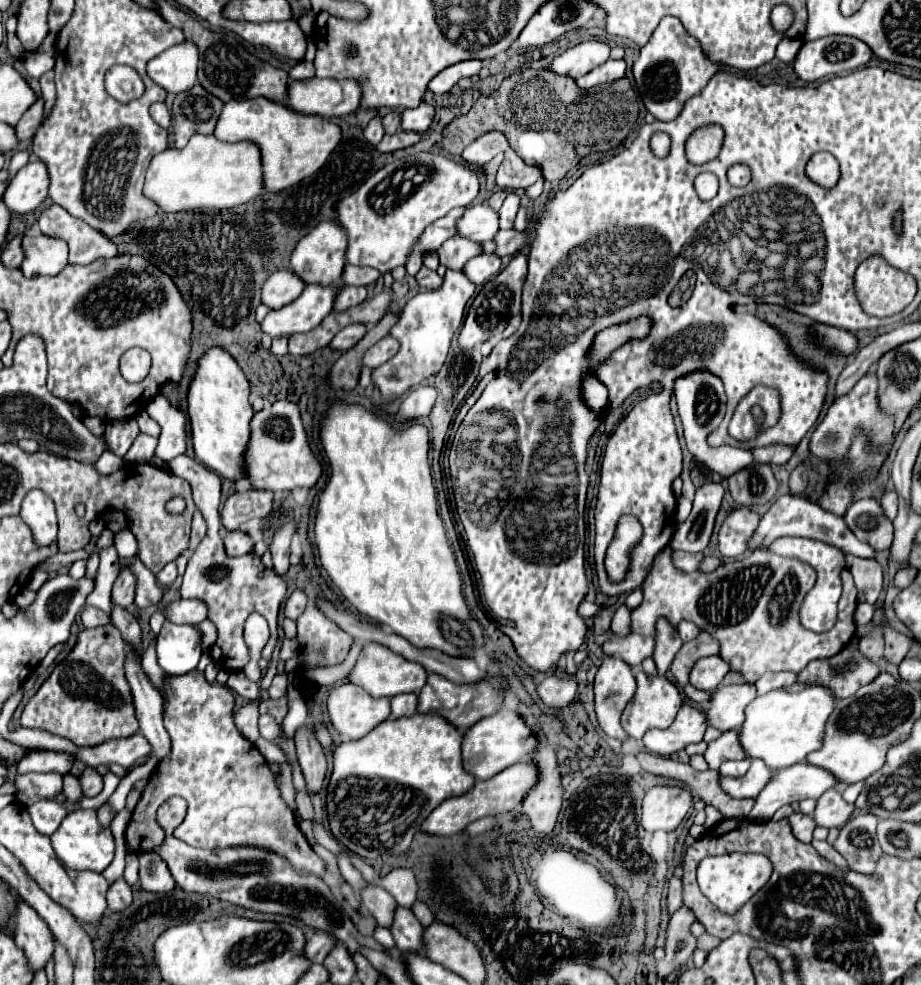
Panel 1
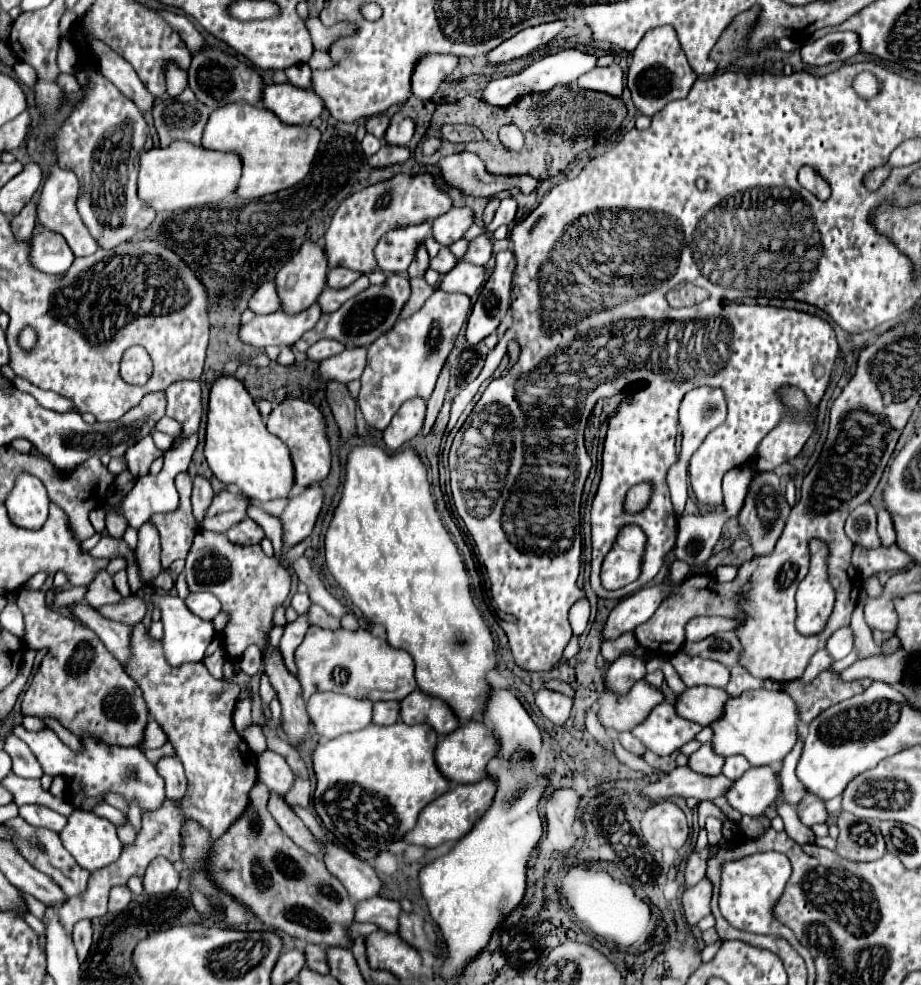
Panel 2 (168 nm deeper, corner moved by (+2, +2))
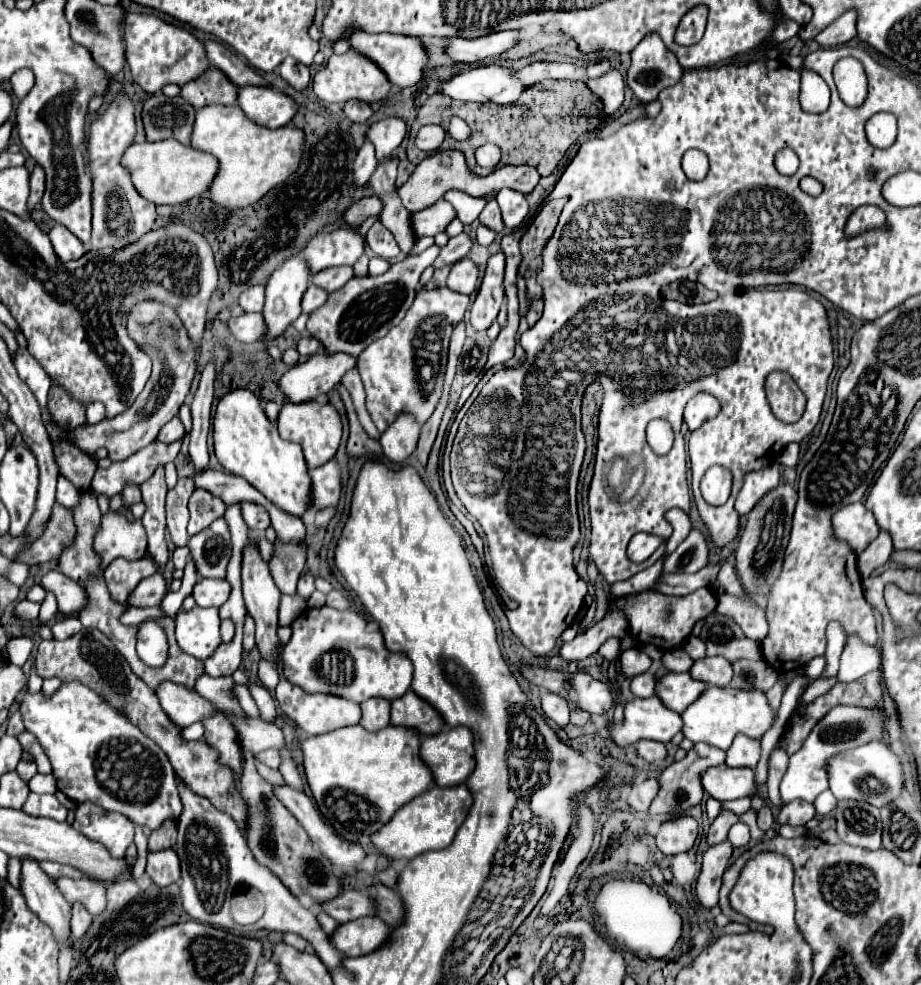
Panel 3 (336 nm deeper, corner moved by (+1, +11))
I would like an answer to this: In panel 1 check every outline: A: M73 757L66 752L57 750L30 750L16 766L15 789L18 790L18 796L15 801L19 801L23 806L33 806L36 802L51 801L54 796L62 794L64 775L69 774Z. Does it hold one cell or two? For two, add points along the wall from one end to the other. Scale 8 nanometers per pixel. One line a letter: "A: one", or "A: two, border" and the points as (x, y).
A: two, border (17, 775), (48, 771), (59, 772), (63, 775)

